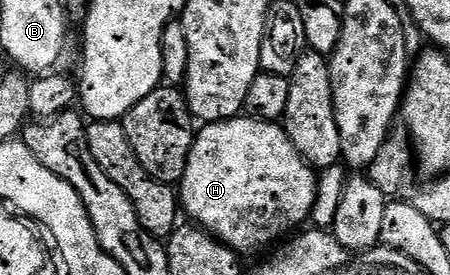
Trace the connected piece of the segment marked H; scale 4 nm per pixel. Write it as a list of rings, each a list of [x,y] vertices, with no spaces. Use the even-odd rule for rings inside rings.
[[[249,116],[229,118],[227,122],[211,122],[203,125],[201,129],[195,133],[194,146],[190,149],[186,171],[180,183],[180,206],[184,211],[185,217],[186,214],[190,217],[187,219],[189,219],[191,223],[201,226],[203,230],[214,235],[214,237],[224,243],[225,246],[230,246],[239,256],[246,256],[246,254],[254,254],[257,250],[262,250],[265,246],[272,245],[277,238],[283,237],[282,239],[285,239],[291,232],[299,229],[297,226],[314,210],[314,201],[318,198],[317,177],[319,178],[319,175],[316,173],[314,167],[303,160],[300,152],[296,152],[292,140],[286,135],[285,129],[283,129],[278,122],[260,122],[258,119]]]

